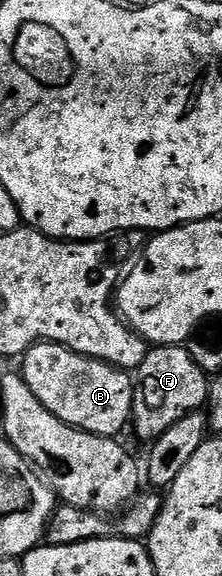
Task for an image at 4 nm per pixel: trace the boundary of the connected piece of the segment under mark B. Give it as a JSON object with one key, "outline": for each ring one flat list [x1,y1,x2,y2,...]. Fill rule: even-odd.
{"outline":[[37,342,23,356,25,362,19,367,19,373,25,379,27,388,35,392,35,400,47,408,63,424,71,424,88,434,94,434,100,438,117,438,130,425,133,417,133,380,134,375,127,370,121,370,106,362,100,362,94,358,83,356,79,352,67,349,54,342]]}

